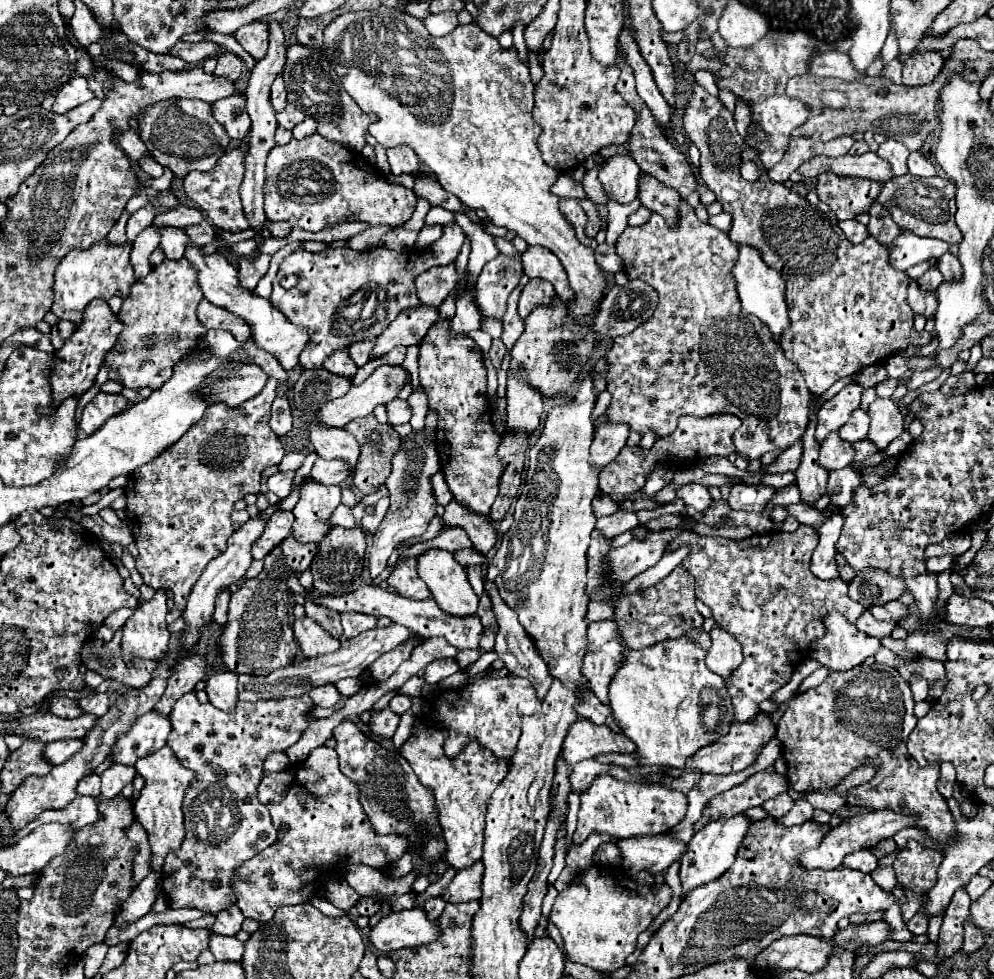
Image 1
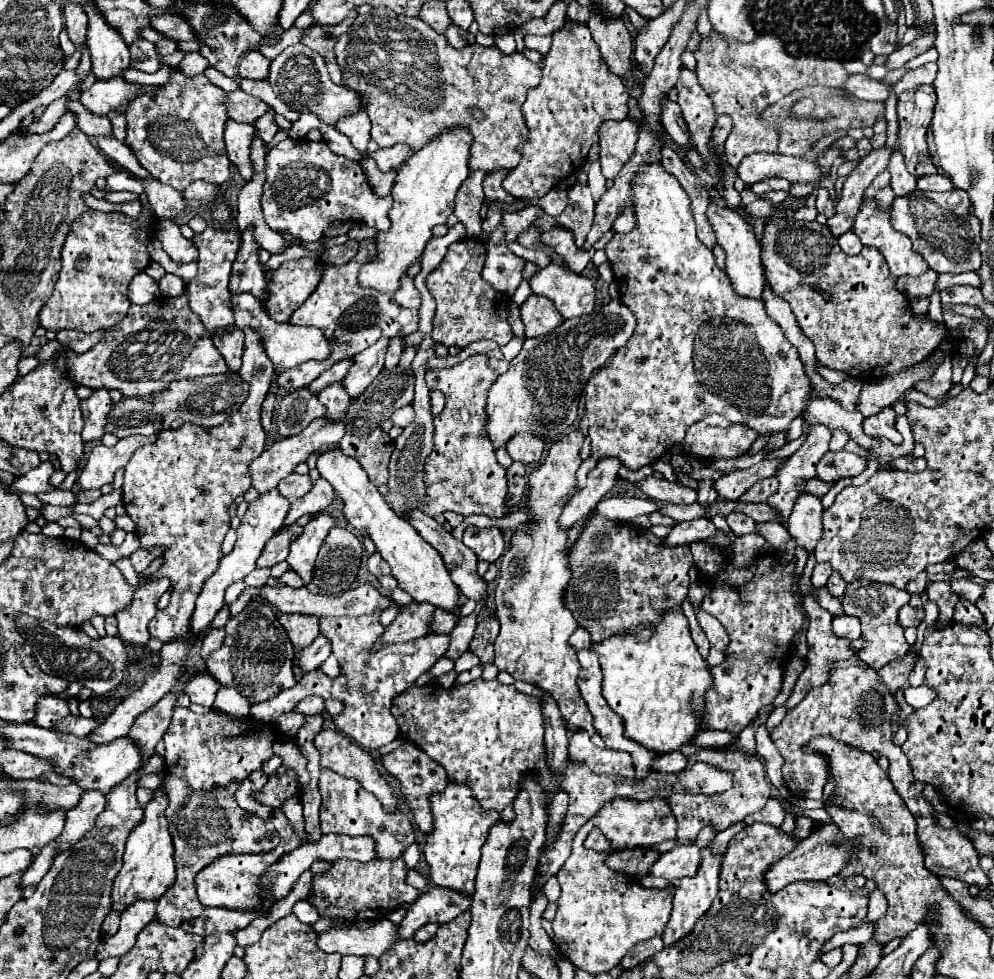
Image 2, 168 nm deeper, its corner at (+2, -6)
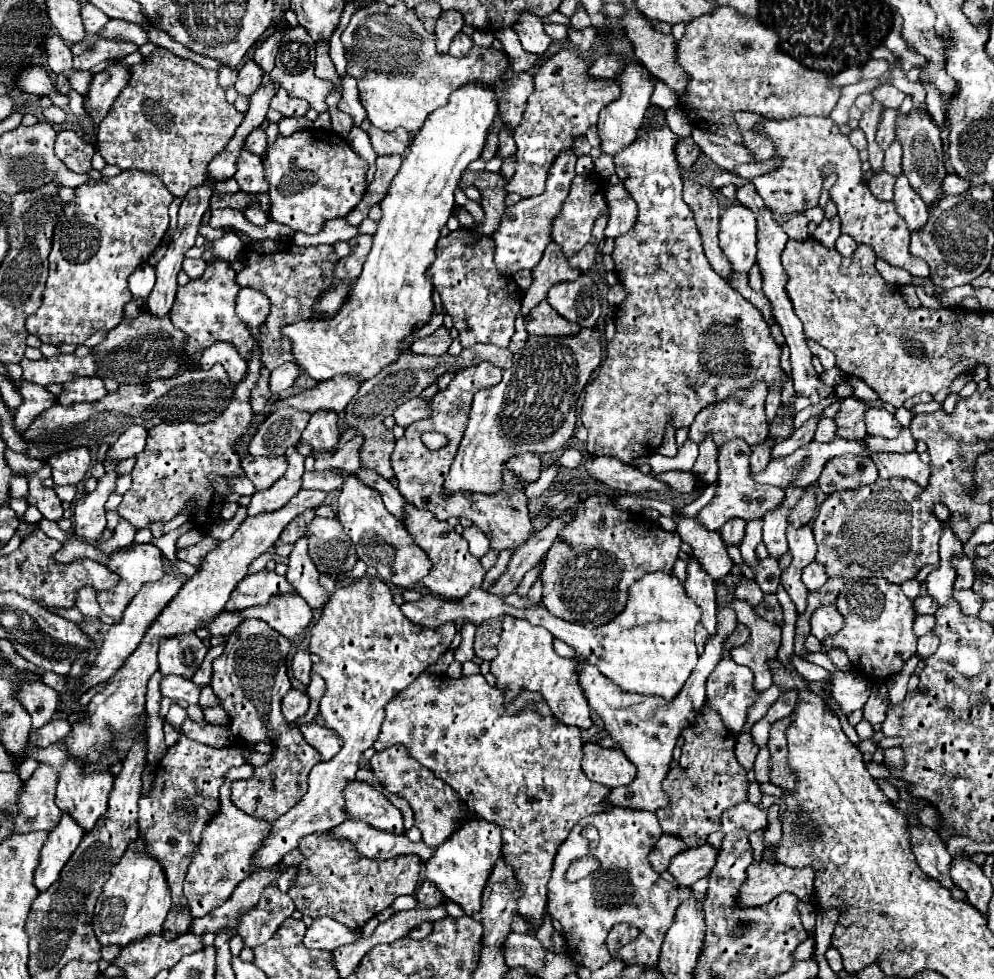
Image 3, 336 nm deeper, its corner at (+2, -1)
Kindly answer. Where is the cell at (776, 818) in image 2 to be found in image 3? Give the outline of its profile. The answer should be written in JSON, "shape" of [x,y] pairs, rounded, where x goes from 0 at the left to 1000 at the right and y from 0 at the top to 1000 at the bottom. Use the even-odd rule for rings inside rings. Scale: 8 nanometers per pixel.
{"shape":[[[754,818],[739,822],[737,826],[731,826],[725,835],[727,851],[731,851],[735,847],[745,847],[745,845],[752,851],[770,847],[772,845],[772,828],[766,828],[762,822],[758,822]]]}

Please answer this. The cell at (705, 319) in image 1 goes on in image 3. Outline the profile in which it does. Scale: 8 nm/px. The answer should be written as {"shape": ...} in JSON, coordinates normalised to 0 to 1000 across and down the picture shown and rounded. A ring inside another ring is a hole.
{"shape":[[[653,111],[645,132],[641,132],[639,144],[617,160],[623,183],[643,209],[641,228],[633,238],[619,244],[619,256],[615,260],[619,279],[633,303],[617,322],[621,340],[617,348],[611,350],[609,367],[599,387],[589,395],[585,416],[585,432],[593,440],[589,450],[593,465],[615,465],[627,473],[659,463],[675,426],[681,438],[693,436],[705,418],[727,410],[741,397],[754,397],[762,389],[770,389],[772,393],[794,389],[784,375],[786,354],[780,350],[766,320],[713,271],[697,226],[697,216],[685,201],[687,183],[679,162],[683,142],[673,130],[655,130],[659,117],[661,113]],[[717,332],[733,332],[735,336],[717,336]]]}

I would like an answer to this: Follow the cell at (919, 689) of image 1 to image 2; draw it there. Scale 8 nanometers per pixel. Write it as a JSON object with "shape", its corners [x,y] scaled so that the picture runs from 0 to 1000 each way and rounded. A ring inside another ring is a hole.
{"shape":[[[925,672],[923,674],[923,680],[916,684],[916,688],[914,688],[914,701],[927,701],[927,699],[931,699],[931,684],[933,684],[933,680],[931,680],[931,676]]]}

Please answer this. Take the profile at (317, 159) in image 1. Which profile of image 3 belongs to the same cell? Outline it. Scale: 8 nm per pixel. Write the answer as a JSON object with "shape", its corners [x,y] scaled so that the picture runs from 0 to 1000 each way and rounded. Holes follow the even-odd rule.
{"shape":[[[299,134],[291,140],[279,138],[265,162],[267,181],[273,189],[273,224],[317,240],[331,224],[347,222],[367,197],[369,164],[365,164],[347,144],[329,134]]]}

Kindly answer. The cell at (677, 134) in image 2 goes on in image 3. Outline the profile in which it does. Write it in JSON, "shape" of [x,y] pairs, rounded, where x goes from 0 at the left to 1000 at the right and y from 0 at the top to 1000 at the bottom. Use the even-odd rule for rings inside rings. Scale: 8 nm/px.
{"shape":[[[693,140],[693,142],[685,142],[685,144],[681,146],[679,156],[681,156],[681,164],[683,164],[685,173],[697,175],[697,169],[699,169],[699,164],[703,162],[703,154],[701,154],[701,148],[697,146],[697,142],[695,142],[695,140]]]}

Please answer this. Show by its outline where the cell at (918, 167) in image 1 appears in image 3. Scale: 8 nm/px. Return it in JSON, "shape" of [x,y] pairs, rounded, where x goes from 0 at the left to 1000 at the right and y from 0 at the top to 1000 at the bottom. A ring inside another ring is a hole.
{"shape":[[[955,177],[955,179],[951,181],[951,185],[949,185],[949,193],[951,193],[951,197],[955,197],[955,199],[967,199],[967,197],[971,197],[975,191],[977,191],[977,189],[975,189],[971,183],[967,183],[967,181],[959,179],[959,177]]]}

